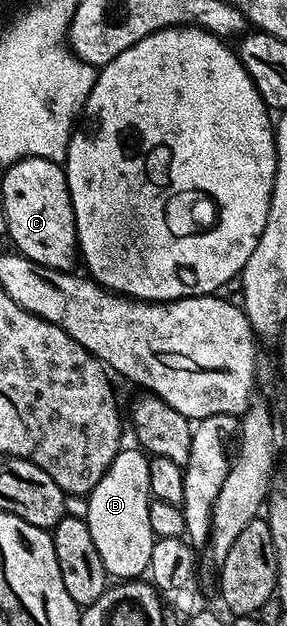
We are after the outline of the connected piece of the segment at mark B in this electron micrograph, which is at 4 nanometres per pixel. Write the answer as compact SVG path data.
M124 447L115 455L109 470L85 500L85 519L93 546L97 546L97 554L101 554L108 577L119 582L134 580L146 573L157 539L153 526L149 526L149 506L153 499L149 486L149 456L146 451L135 448Z

